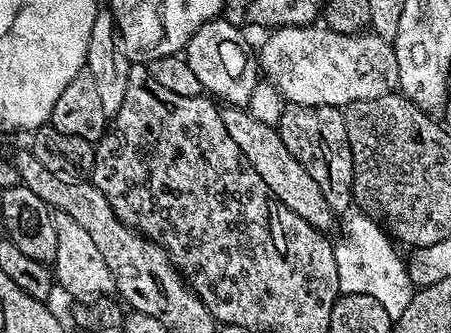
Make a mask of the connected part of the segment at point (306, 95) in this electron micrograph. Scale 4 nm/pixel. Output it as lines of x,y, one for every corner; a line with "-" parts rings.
325,27
318,28
294,31
291,37
286,34
289,32
274,31
269,34
269,41
262,45
261,72
289,104
311,104
315,100
314,88
318,88
317,104
335,107
364,99
380,99
398,89
396,51
391,42
377,37
372,31
337,33

